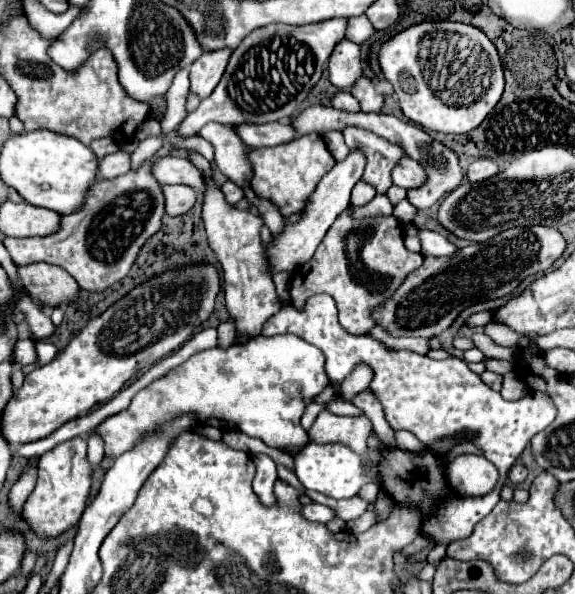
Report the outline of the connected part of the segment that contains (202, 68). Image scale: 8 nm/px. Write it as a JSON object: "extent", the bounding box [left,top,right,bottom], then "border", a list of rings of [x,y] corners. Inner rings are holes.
{"extent":[191,50,233,98],"border":[[[205,50],[199,60],[191,64],[191,92],[199,94],[201,98],[209,96],[215,86],[219,84],[225,66],[229,62],[229,56],[233,50]]]}

